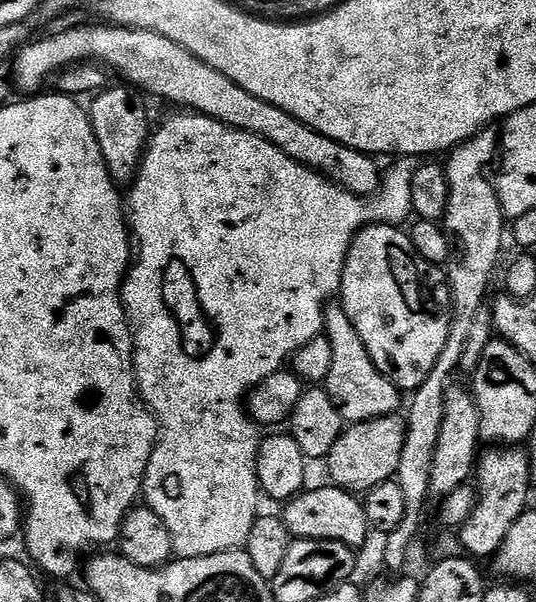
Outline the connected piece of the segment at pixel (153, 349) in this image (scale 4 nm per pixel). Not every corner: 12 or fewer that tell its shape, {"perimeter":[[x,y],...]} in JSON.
{"perimeter":[[206,114],[152,131],[123,283],[177,558],[240,550],[250,390],[322,337],[358,198]]}

